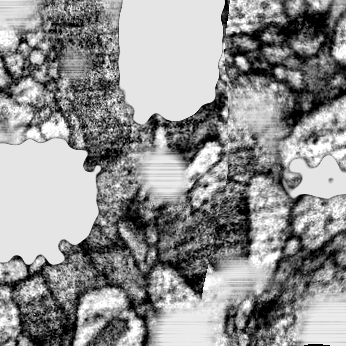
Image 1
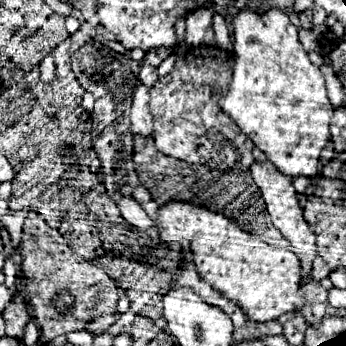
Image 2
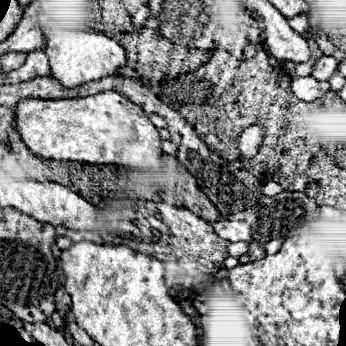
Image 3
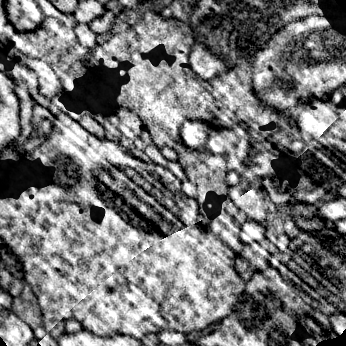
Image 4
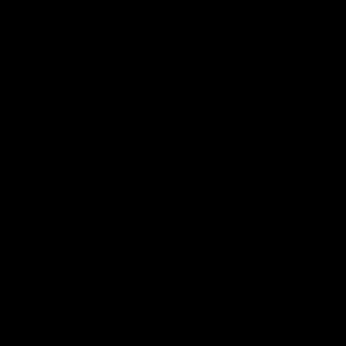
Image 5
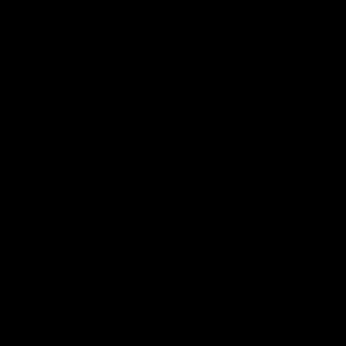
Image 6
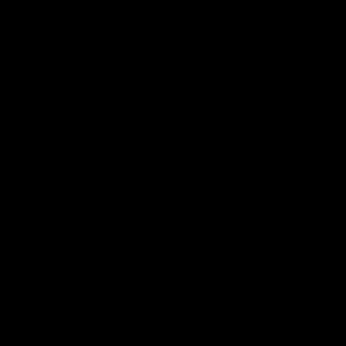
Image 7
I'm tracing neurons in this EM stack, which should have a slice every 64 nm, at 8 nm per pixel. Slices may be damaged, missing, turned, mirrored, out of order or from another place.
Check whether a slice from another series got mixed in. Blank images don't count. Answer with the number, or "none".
4

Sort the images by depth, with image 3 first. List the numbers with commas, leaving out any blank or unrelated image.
3, 2, 1

